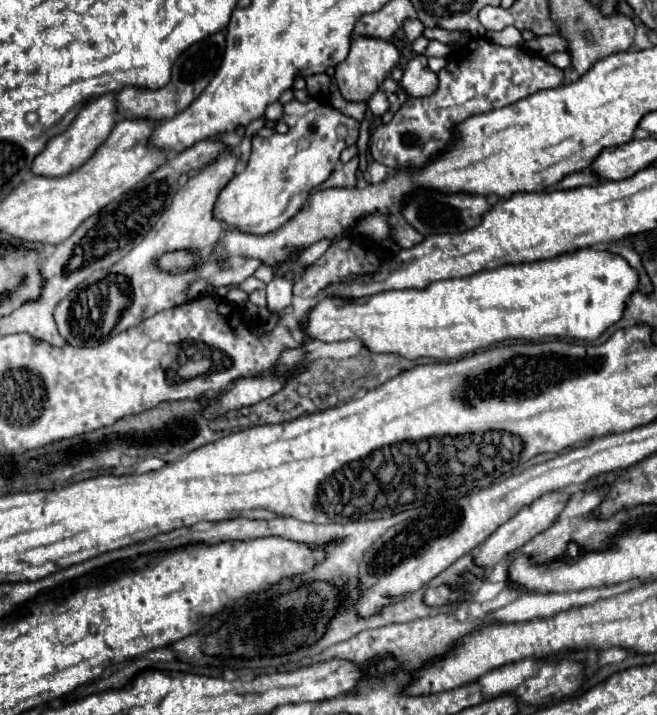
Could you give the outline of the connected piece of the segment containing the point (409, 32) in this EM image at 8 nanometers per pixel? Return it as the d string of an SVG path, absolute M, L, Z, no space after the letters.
M406 18L402 28L404 28L404 34L406 34L406 38L410 42L414 42L422 34L422 30L424 30L424 26L422 26L422 22L418 18Z

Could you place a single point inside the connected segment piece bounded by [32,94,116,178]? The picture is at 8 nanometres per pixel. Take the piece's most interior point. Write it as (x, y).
(64, 152)

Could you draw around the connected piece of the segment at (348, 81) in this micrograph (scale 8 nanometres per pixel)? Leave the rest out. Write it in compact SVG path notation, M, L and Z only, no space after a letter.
M356 38L356 40L352 40L346 60L342 60L336 66L336 74L334 74L342 98L348 102L368 102L368 98L390 76L398 58L400 58L400 52L396 56L396 46L392 42L378 40L378 38Z

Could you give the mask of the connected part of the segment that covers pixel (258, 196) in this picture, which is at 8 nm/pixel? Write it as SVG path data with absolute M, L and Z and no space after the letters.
M312 98L310 102L290 100L288 104L284 104L284 118L282 120L290 126L290 132L262 138L260 144L256 144L256 136L254 136L252 138L252 152L250 152L250 160L248 160L246 170L242 174L236 174L222 188L222 192L216 200L216 206L214 206L214 218L220 220L222 224L232 226L232 228L246 232L246 234L256 234L256 236L276 232L292 216L296 216L300 212L300 208L308 200L310 192L332 174L334 166L338 164L342 150L356 144L358 132L360 132L360 124L356 120L346 118L342 112L334 110L322 98Z

